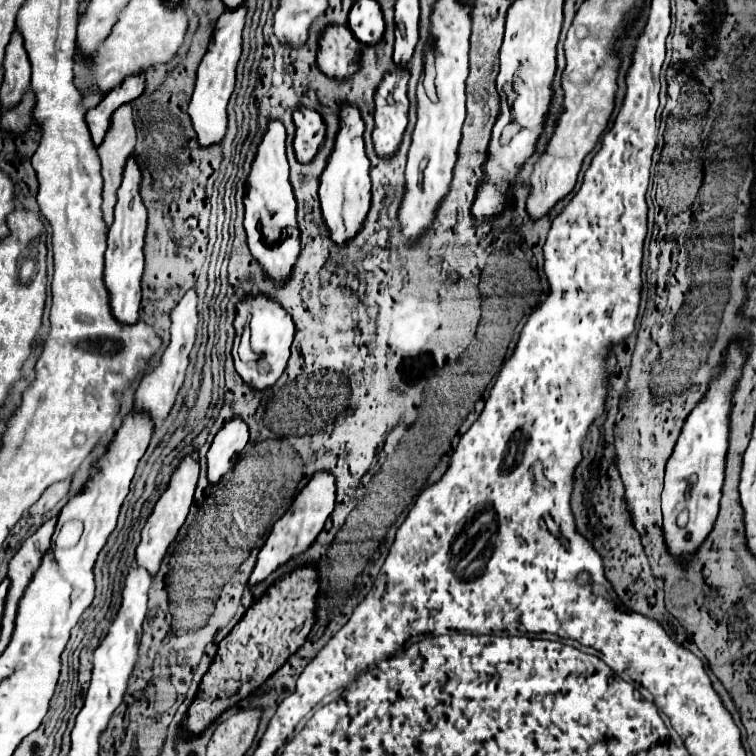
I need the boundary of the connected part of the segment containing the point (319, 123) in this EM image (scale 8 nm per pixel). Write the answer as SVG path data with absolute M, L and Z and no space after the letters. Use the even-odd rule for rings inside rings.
M306 107L296 109L292 119L296 125L296 137L294 137L296 159L300 163L308 163L308 161L312 161L312 157L318 153L320 145L324 143L326 125L324 125L320 113L316 113L314 109L310 111Z

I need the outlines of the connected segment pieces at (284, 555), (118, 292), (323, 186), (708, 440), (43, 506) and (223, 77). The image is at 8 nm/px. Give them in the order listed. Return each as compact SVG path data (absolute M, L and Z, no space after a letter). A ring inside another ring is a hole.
M318 471L318 473L314 473L314 477L296 495L294 503L282 515L282 519L274 523L274 527L272 527L272 531L270 531L264 547L258 553L256 567L254 567L252 575L250 575L250 585L260 583L272 571L276 571L280 565L284 565L286 561L290 561L294 555L304 553L312 545L314 539L324 529L324 523L326 523L328 515L334 511L334 501L336 501L336 477L330 475L330 471Z
M134 157L128 159L124 169L124 181L118 189L116 217L108 231L108 249L106 249L106 265L104 265L104 285L110 295L110 309L114 319L122 325L134 325L138 321L140 307L140 279L144 271L144 233L146 233L146 207L140 197L140 167Z
M342 105L340 109L340 131L334 139L334 151L328 157L326 169L320 177L320 201L322 201L322 217L330 229L330 237L334 243L350 241L358 229L362 227L366 213L370 209L370 161L364 149L364 121L358 113L356 105Z
M732 343L726 353L726 363L710 383L710 391L696 405L696 409L688 415L680 439L674 447L674 453L666 465L666 483L662 491L662 515L664 515L664 543L666 549L678 559L688 561L702 541L710 535L716 515L718 503L722 497L722 481L724 481L724 461L728 449L728 417L730 417L730 397L742 375L742 365L746 361L746 351L740 343ZM682 511L690 513L688 525L680 529L676 525L676 517Z
M60 481L60 483L54 483L54 485L50 485L50 489L46 489L46 493L42 493L42 497L34 503L34 507L28 511L28 515L30 517L36 517L36 515L44 515L44 513L48 513L62 497L66 497L66 493L68 493L68 485L70 485L70 481Z
M238 7L234 11L222 13L222 17L216 23L210 47L198 67L198 79L194 93L188 103L188 115L192 119L192 127L196 131L198 147L210 147L222 141L226 133L226 105L234 91L236 83L236 65L242 53L242 27L244 27L246 7Z

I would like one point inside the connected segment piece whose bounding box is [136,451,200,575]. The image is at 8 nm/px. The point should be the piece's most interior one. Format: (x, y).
(170, 512)

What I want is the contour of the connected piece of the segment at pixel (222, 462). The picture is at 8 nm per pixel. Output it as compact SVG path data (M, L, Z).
M234 417L220 427L208 451L210 483L218 483L220 477L234 467L246 443L248 443L248 425L242 419Z

